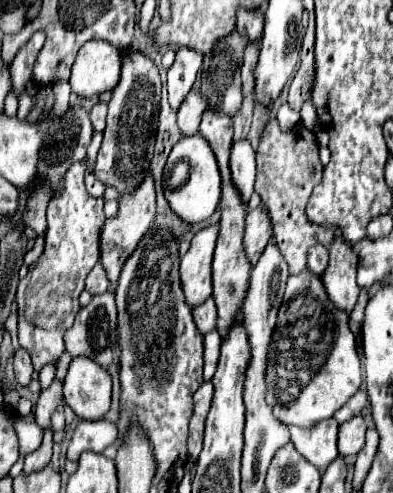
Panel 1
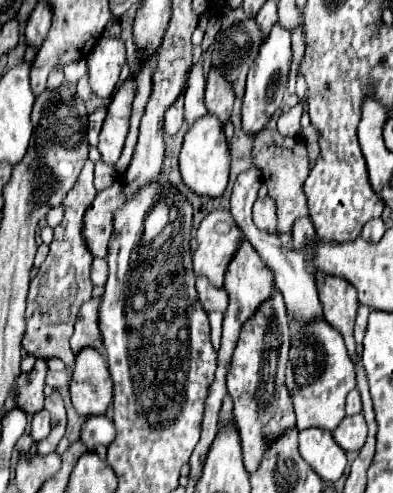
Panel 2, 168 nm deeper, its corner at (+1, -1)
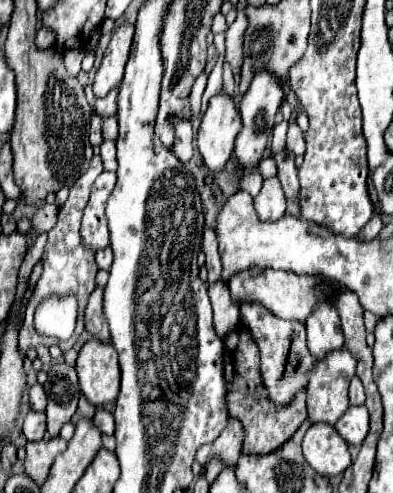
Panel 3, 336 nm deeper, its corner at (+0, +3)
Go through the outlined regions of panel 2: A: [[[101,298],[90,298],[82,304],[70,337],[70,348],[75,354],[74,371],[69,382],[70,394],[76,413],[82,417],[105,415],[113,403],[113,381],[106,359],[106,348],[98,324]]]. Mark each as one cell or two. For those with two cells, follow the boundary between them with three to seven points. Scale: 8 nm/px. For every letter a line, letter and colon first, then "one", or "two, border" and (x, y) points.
A: two, border (75, 355), (84, 347), (89, 346), (105, 356)

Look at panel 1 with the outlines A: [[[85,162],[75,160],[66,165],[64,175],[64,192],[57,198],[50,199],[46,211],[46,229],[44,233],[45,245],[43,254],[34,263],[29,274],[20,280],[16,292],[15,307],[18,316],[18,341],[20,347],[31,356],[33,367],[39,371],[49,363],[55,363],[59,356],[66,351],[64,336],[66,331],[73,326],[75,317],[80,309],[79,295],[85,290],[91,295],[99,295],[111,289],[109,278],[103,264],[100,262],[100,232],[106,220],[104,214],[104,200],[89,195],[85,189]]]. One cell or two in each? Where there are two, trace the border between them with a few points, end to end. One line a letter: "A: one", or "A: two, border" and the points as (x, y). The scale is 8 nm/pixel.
A: two, border (99, 262), (86, 275), (84, 288)

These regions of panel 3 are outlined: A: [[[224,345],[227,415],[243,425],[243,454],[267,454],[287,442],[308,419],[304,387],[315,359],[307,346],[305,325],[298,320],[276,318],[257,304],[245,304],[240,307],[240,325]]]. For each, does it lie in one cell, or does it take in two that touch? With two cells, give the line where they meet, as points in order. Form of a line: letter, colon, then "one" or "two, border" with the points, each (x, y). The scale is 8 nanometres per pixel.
A: two, border (239, 326), (251, 338), (258, 352), (259, 379), (269, 402), (286, 405), (303, 389)

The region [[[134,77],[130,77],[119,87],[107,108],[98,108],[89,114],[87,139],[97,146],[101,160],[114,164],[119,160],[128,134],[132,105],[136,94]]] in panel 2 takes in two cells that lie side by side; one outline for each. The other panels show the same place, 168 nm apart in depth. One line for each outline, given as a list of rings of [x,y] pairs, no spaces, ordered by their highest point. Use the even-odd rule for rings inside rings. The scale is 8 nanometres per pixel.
[[[134,77],[119,87],[111,101],[108,101],[107,116],[103,123],[97,144],[101,160],[114,164],[119,160],[128,134],[132,105],[136,94]]]
[[[98,108],[93,114],[89,114],[87,125],[87,139],[92,146],[97,146],[100,131],[107,116],[106,108]]]

